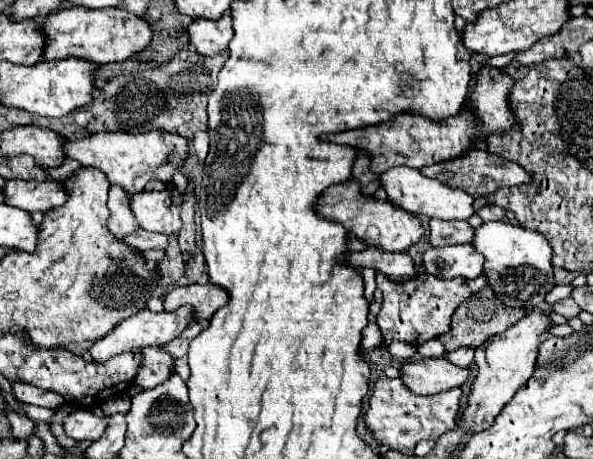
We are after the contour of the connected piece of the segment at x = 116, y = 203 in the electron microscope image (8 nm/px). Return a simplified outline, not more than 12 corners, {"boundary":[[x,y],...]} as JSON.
{"boundary":[[111,186],[107,228],[117,238],[137,230],[129,194]]}

